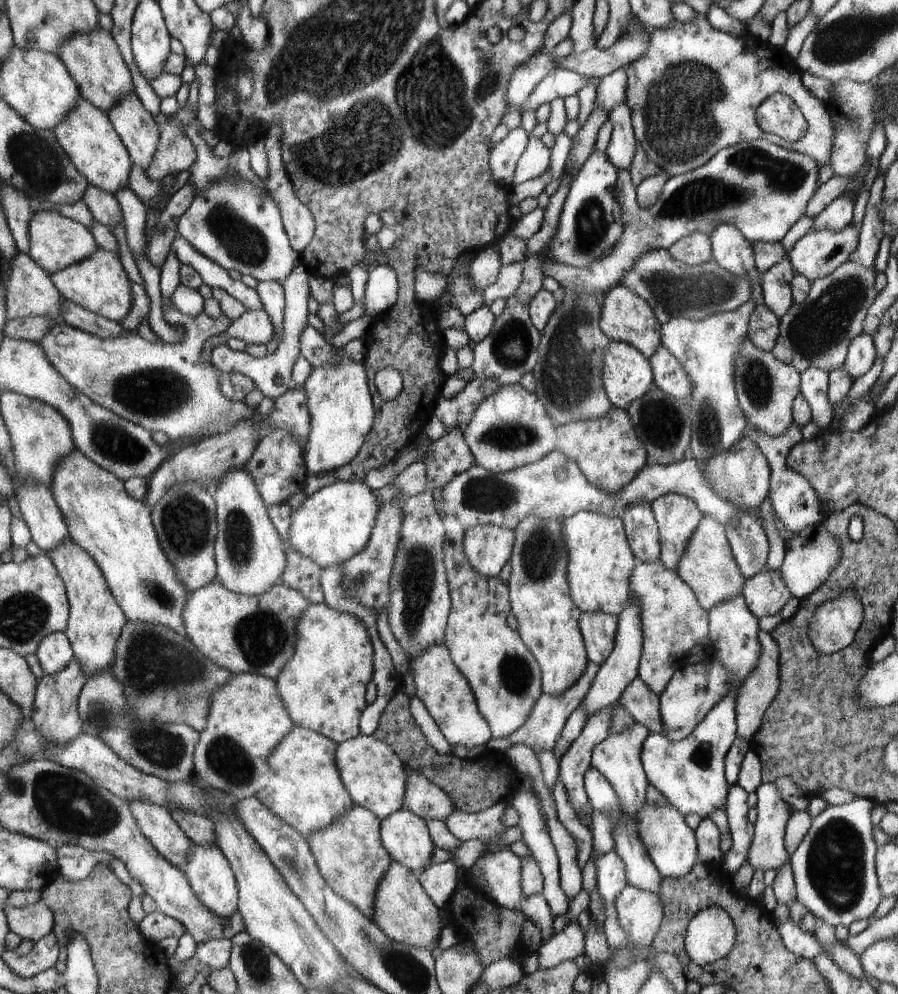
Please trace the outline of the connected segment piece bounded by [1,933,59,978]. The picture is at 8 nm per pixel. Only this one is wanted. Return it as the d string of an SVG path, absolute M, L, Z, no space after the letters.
M53 933L44 936L34 944L34 948L24 956L14 951L2 952L2 961L20 978L33 978L46 970L56 967L59 950Z

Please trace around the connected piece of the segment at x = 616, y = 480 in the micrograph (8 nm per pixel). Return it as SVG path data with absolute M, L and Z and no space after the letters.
M612 409L598 420L576 421L556 427L556 451L572 460L598 490L616 493L630 484L647 464L648 454L626 410Z

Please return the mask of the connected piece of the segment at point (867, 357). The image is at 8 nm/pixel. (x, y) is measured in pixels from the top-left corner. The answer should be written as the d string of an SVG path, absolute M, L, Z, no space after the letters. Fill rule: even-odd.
M862 332L860 336L852 338L848 348L844 370L848 376L856 381L860 376L864 376L874 366L876 360L876 349L874 339Z

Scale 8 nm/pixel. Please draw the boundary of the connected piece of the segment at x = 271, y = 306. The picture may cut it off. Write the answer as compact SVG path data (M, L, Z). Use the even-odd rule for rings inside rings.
M260 281L256 286L256 292L260 295L264 310L272 322L272 326L278 334L278 342L282 339L283 312L285 308L285 291L282 284L274 281Z

